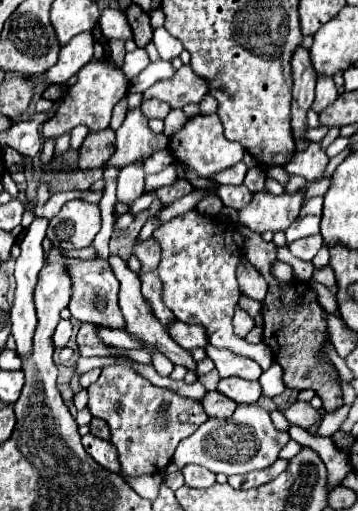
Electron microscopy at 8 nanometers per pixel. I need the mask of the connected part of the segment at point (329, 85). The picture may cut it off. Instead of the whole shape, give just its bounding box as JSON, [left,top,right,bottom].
[311,75,339,113]

